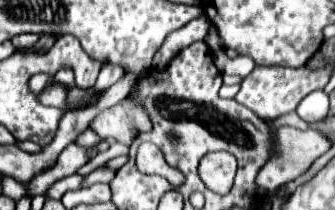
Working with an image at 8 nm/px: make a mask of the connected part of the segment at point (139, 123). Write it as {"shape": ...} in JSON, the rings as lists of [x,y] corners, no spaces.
{"shape":[[[122,100],[116,106],[98,114],[90,126],[98,132],[102,140],[114,138],[120,144],[130,146],[136,132],[148,132],[152,128],[152,122],[148,120],[148,116],[144,116],[144,112],[140,112],[138,104]]]}

